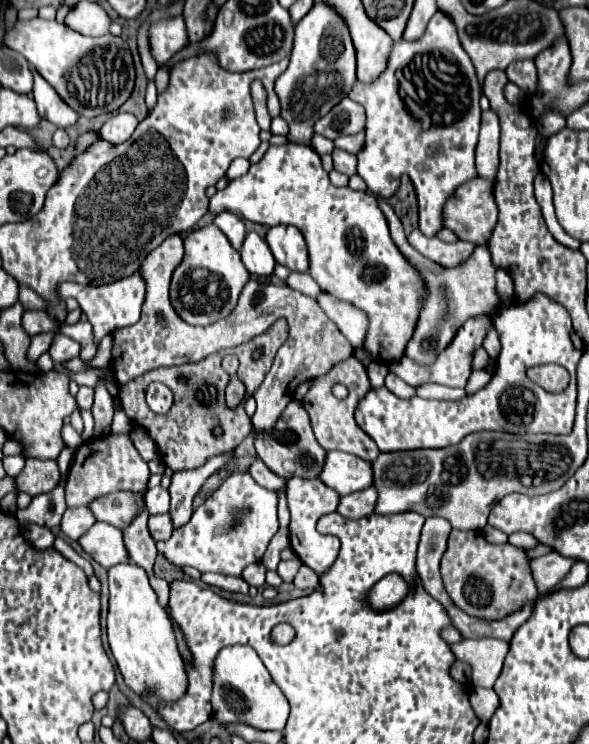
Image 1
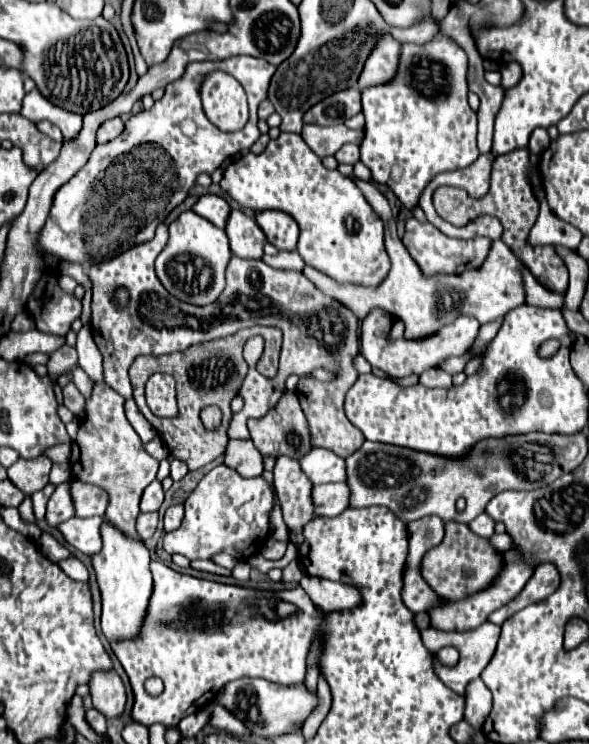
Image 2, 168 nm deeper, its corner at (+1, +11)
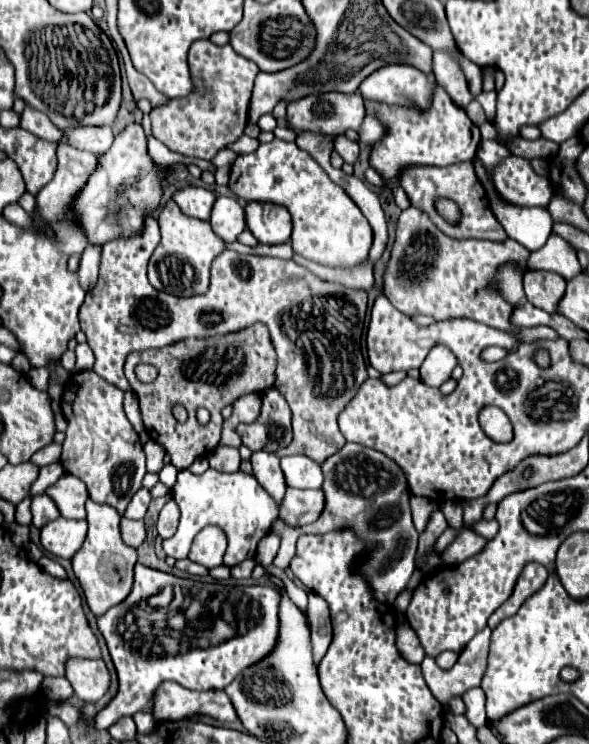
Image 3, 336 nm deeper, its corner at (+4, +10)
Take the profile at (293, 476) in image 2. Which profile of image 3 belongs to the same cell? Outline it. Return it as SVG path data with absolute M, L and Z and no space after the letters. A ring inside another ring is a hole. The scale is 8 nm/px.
M254 452L252 454L252 468L254 468L256 480L260 480L264 490L280 506L284 500L286 488L288 488L284 472L280 468L280 458L276 454L268 454L268 452Z

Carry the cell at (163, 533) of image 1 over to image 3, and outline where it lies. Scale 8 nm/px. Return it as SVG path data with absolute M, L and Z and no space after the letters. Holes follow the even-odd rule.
M122 518L122 522L120 522L120 532L122 532L122 540L124 540L128 546L138 548L138 546L144 542L144 538L146 538L144 520L128 520L128 518Z

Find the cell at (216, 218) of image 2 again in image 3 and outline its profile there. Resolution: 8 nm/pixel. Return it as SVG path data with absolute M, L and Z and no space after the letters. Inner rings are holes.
M188 186L180 192L176 192L174 200L186 216L200 218L200 220L210 220L210 212L212 212L212 206L216 202L216 194L206 190L206 188Z

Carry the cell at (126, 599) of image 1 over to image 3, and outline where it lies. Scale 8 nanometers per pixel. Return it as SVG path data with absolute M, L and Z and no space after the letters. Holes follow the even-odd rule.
M88 500L88 536L84 546L72 558L74 574L80 580L80 586L86 594L86 602L94 616L102 616L108 608L124 602L132 592L134 584L134 564L138 562L136 548L122 544L120 536L120 514L112 506L100 506Z

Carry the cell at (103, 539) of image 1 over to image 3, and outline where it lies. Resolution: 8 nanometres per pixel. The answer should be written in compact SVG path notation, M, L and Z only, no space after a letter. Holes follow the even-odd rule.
M58 518L54 522L48 522L40 532L40 542L44 550L62 556L72 558L76 550L84 544L88 534L88 522L86 520L66 520Z

